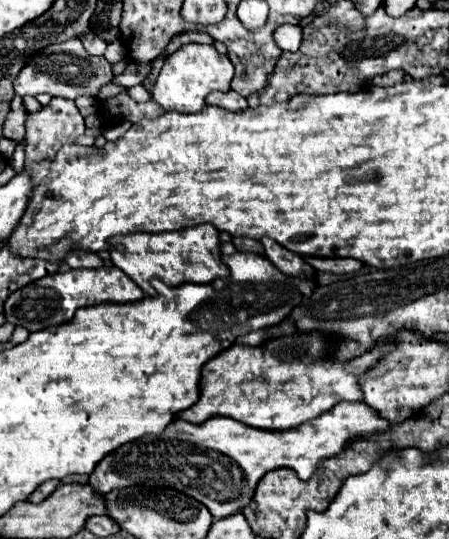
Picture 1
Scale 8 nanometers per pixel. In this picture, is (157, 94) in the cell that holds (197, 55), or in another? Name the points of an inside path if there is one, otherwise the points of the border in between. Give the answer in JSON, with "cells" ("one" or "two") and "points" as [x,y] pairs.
{"cells":"one","points":[[194,68],[161,85]]}

